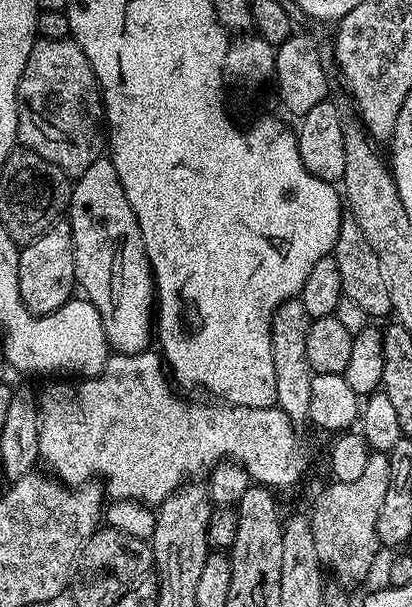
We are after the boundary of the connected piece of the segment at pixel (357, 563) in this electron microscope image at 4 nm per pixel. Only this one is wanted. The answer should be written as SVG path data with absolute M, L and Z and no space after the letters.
M373 452L365 467L365 476L348 482L332 481L315 498L309 509L311 527L313 528L313 544L317 546L320 567L326 568L336 583L344 588L363 582L371 574L375 566L375 557L381 553L377 536L377 512L381 512L381 503L385 501L385 491L389 488L389 460L383 452Z

